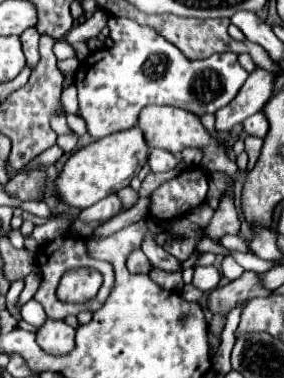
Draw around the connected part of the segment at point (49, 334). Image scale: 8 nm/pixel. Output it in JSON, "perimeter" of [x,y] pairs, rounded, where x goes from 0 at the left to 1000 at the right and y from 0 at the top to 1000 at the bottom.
{"perimeter":[[[165,849],[130,876],[130,907],[173,939],[229,939],[257,929],[264,913],[264,870],[229,860],[222,849]]]}

